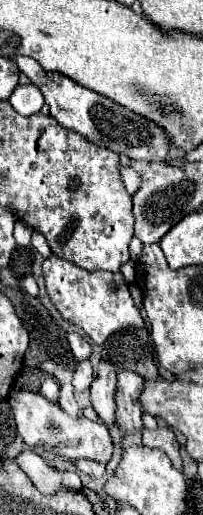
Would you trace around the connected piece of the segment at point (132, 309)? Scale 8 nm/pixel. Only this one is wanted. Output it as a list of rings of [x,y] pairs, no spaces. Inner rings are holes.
[[[50,257],[42,264],[43,277],[46,281],[48,295],[54,297],[54,305],[62,317],[70,323],[76,323],[90,335],[90,339],[102,345],[112,333],[126,327],[146,327],[122,273],[106,273],[106,271],[86,271],[76,267],[76,263],[60,257]]]

